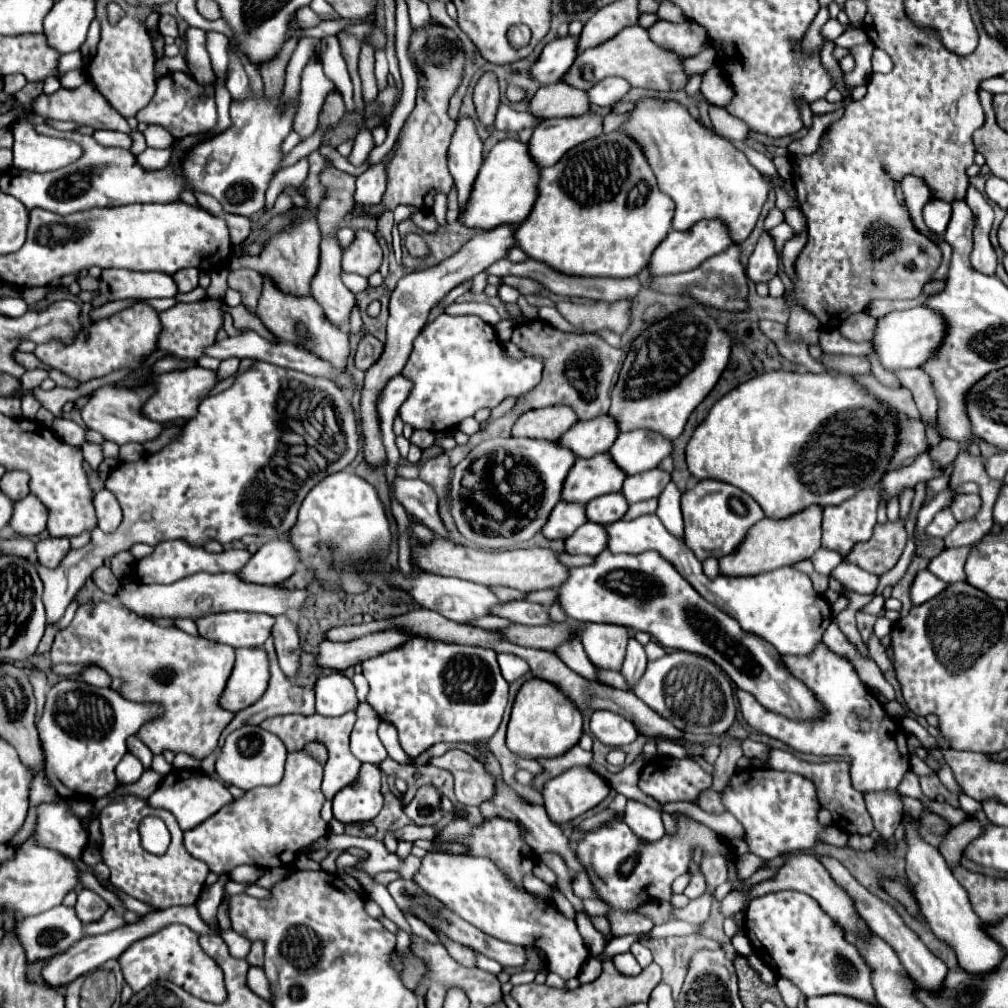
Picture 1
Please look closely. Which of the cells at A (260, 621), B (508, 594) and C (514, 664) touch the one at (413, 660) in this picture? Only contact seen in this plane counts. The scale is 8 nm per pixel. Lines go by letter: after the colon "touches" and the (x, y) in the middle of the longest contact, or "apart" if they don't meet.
A: apart
B: apart
C: touches (500, 670)

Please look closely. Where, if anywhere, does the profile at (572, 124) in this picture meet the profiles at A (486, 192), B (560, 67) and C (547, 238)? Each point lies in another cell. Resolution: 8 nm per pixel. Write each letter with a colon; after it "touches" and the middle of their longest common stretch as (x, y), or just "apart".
A: touches (531, 158)
B: apart
C: touches (568, 150)

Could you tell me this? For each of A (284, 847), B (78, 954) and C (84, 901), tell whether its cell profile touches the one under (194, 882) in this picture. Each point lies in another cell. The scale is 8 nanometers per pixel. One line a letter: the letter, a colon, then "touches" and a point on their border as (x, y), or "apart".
A: touches (194, 856)
B: touches (175, 904)
C: apart

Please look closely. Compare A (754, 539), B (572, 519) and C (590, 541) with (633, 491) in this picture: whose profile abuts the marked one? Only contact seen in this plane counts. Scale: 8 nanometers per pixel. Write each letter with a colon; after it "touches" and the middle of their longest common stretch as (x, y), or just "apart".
A: apart
B: apart
C: apart

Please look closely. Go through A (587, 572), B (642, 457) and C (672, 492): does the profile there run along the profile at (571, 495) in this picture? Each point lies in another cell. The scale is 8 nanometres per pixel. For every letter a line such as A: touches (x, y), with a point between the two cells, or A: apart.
A: apart
B: touches (616, 465)
C: apart

